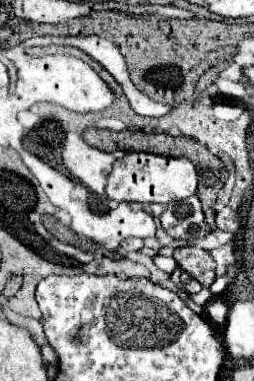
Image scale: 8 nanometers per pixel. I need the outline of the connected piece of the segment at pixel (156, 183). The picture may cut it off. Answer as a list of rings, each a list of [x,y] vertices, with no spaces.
[[[131,152],[113,164],[107,182],[107,196],[117,202],[159,202],[167,204],[171,200],[183,200],[197,190],[197,172],[187,158],[167,158],[149,152]]]

